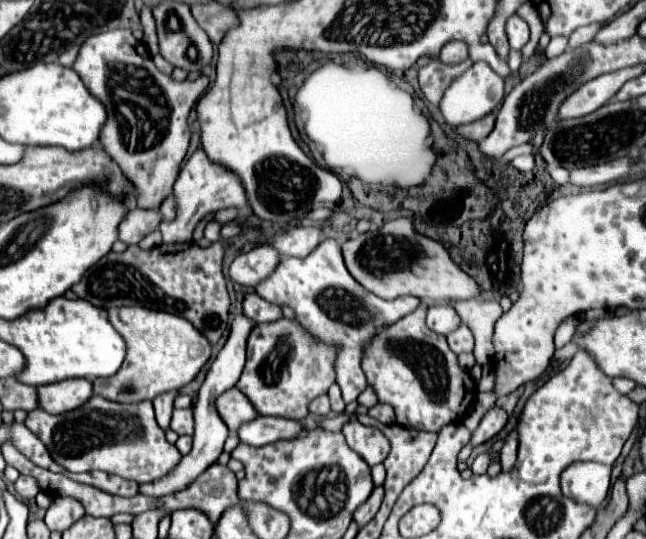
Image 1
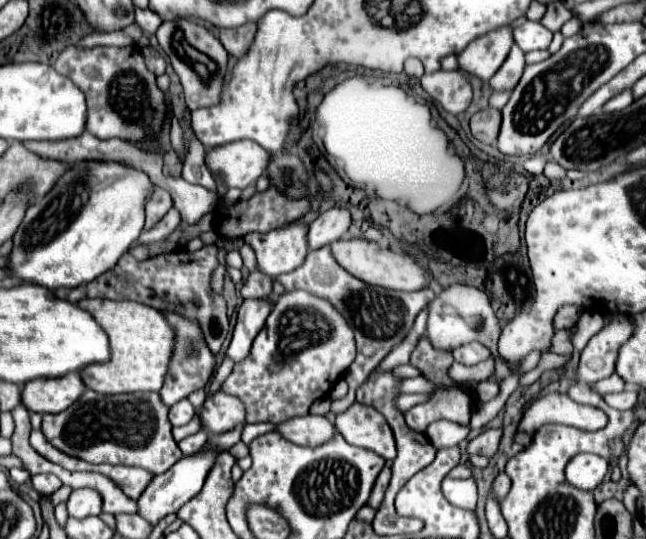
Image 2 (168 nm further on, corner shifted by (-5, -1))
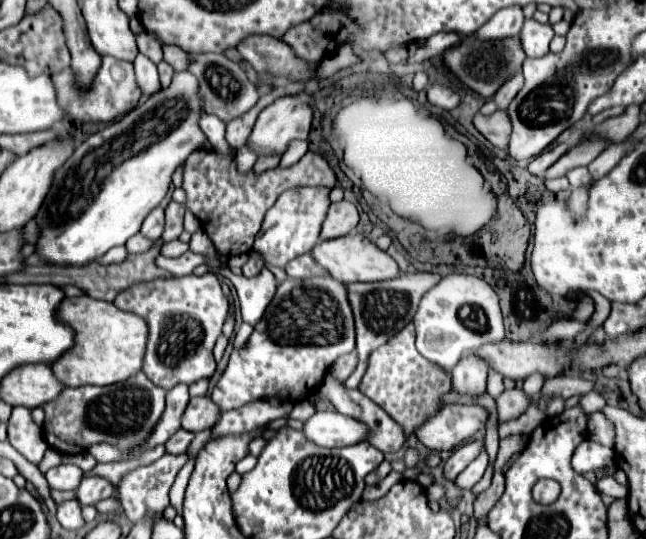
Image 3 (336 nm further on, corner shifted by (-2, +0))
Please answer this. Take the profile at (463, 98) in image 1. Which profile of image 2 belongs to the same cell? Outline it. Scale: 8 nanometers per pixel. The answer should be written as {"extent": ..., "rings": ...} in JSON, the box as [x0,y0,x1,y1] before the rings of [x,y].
{"extent":[458,27,514,81],"rings":[[[510,27],[494,29],[484,37],[476,39],[464,49],[462,55],[458,55],[460,69],[480,81],[490,81],[490,77],[500,69],[502,61],[506,59],[512,43],[514,39]]]}

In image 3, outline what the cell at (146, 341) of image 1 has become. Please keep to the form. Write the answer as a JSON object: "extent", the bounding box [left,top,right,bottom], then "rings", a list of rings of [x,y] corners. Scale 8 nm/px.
{"extent":[49,296,147,386],"rings":[[[91,296],[63,298],[57,308],[57,316],[61,324],[67,324],[75,332],[75,348],[59,356],[55,364],[49,364],[65,386],[107,386],[123,382],[141,370],[147,346],[147,324],[139,316],[119,310],[113,302],[91,300]]]}

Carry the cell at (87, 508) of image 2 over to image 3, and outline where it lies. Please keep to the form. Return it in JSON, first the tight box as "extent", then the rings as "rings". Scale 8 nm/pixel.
{"extent":[77,476,115,506],"rings":[[[87,476],[87,478],[83,478],[81,486],[77,488],[77,500],[81,504],[93,506],[103,498],[111,498],[113,492],[115,492],[115,486],[109,480],[101,478],[101,476]]]}

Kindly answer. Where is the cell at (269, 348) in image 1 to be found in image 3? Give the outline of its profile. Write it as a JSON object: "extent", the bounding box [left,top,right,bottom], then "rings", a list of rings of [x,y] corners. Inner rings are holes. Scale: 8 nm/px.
{"extent":[211,276,355,412],"rings":[[[311,276],[307,280],[287,278],[279,284],[275,298],[245,346],[233,348],[211,398],[223,412],[241,408],[251,400],[273,396],[301,400],[309,394],[307,378],[323,378],[339,356],[353,350],[355,324],[345,284],[331,276]],[[269,310],[273,310],[273,314]]]}

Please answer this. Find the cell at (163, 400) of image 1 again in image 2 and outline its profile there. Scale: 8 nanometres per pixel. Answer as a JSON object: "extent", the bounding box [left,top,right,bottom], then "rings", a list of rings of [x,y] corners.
{"extent":[160,313,214,407],"rings":[[[164,313],[164,315],[176,329],[176,349],[174,349],[174,357],[170,363],[170,373],[166,375],[166,381],[160,389],[160,399],[162,399],[162,403],[166,403],[166,407],[172,407],[180,399],[188,397],[192,391],[198,391],[208,383],[212,369],[214,369],[214,355],[206,347],[198,327],[192,321],[186,321],[184,317],[178,317],[176,313]]]}

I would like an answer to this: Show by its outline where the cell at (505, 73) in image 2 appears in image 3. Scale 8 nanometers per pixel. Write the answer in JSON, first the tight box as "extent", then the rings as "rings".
{"extent":[495,74,523,110],"rings":[[[515,74],[511,80],[507,80],[501,88],[499,88],[499,92],[495,94],[495,104],[499,106],[499,110],[505,110],[507,108],[507,104],[511,104],[511,100],[513,100],[513,96],[519,92],[519,88],[523,88],[523,76],[521,74]]]}

